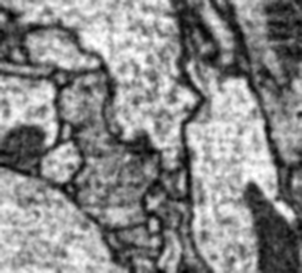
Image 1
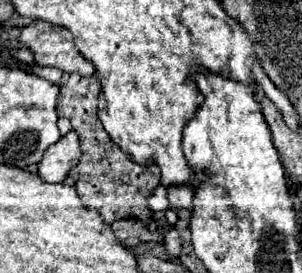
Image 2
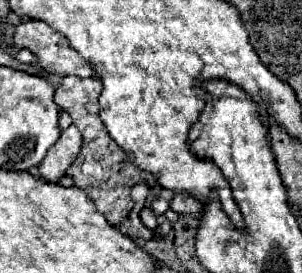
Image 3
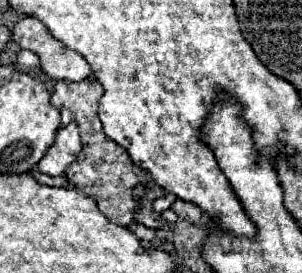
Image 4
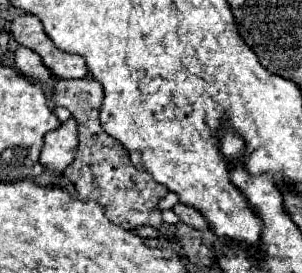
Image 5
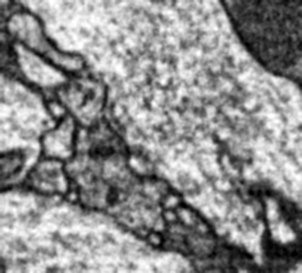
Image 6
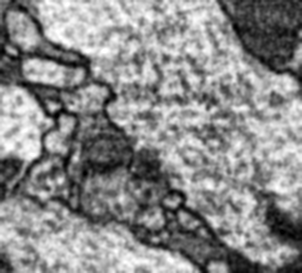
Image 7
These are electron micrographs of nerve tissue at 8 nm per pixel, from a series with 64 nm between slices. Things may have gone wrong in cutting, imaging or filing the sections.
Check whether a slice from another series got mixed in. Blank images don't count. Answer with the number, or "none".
none

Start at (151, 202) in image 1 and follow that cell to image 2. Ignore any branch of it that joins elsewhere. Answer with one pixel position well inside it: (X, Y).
(159, 202)

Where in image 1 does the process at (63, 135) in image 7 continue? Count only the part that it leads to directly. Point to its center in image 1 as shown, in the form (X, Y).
(59, 164)

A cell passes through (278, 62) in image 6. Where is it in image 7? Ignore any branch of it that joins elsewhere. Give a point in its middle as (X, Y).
(283, 22)

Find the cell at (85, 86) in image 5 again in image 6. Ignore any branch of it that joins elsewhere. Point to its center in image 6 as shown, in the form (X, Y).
(100, 166)

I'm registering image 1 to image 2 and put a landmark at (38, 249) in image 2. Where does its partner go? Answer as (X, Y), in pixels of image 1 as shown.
(39, 250)

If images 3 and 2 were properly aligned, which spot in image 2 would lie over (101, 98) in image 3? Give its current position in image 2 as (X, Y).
(97, 100)

